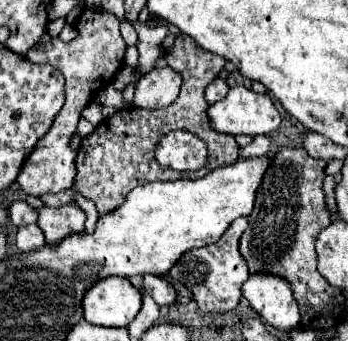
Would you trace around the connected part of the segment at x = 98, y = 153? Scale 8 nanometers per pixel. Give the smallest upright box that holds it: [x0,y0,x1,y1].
[73,34,239,216]

